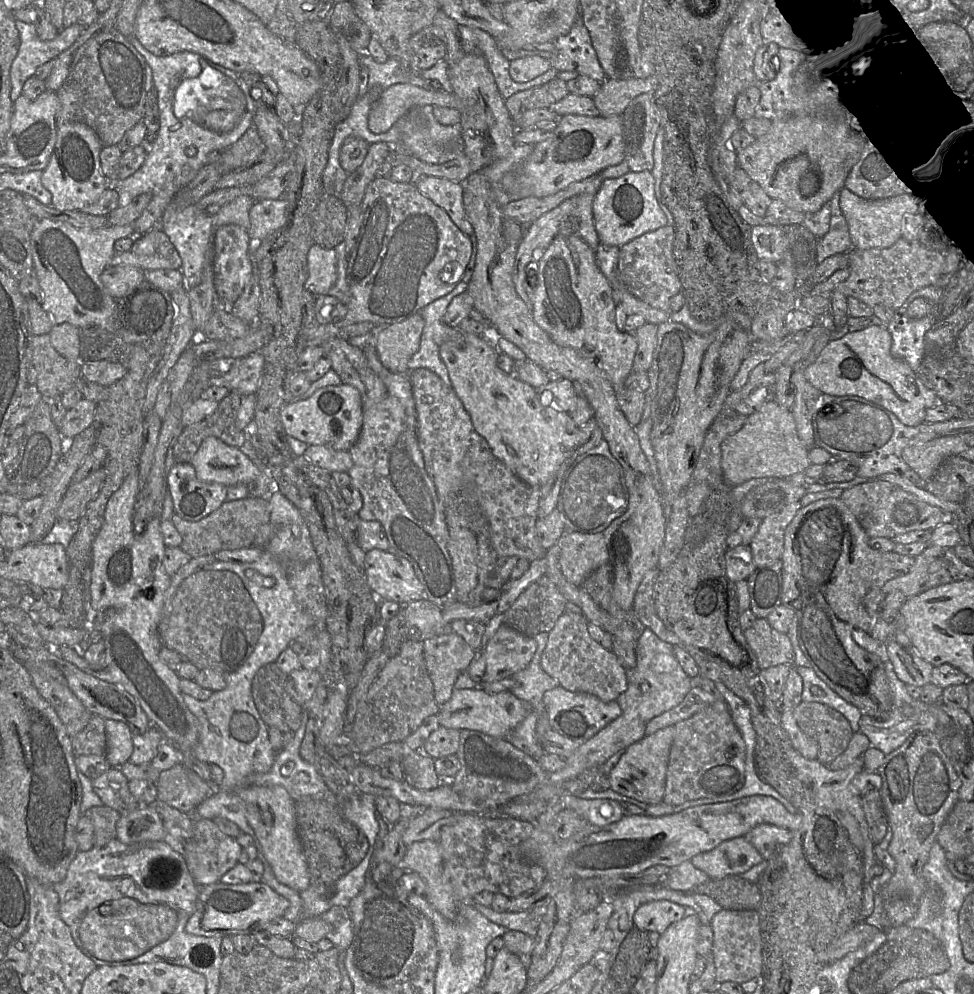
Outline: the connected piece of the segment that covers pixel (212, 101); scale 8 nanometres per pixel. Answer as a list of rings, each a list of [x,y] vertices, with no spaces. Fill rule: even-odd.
[[[135,37],[127,39],[152,69],[153,83],[158,95],[160,127],[155,141],[148,147],[148,153],[142,166],[124,180],[109,182],[118,193],[119,207],[128,205],[135,197],[144,193],[155,195],[161,190],[178,191],[181,189],[192,181],[207,164],[210,153],[222,152],[227,149],[253,126],[255,113],[255,102],[250,95],[249,86],[240,78],[238,73],[193,52],[156,56],[146,50]],[[184,165],[189,165],[192,168],[187,177],[182,176]]]

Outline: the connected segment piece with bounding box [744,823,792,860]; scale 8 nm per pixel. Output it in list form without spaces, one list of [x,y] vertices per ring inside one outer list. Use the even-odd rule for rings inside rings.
[[[759,824],[753,827],[744,837],[761,854],[764,860],[769,860],[775,852],[787,844],[792,831],[772,824]]]

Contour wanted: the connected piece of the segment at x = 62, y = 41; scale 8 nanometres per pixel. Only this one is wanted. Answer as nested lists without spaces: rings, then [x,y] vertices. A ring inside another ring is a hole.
[[[16,19],[15,25],[20,44],[10,69],[12,102],[22,95],[25,81],[35,74],[38,67],[69,49],[86,28],[78,22],[58,31],[53,40],[42,41],[37,35],[34,24]]]

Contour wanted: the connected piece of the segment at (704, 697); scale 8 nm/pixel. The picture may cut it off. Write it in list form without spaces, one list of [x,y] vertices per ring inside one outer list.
[[[693,686],[680,704],[649,721],[645,735],[665,727],[675,726],[678,722],[690,718],[712,704],[715,699],[716,696],[704,691],[700,686]]]

